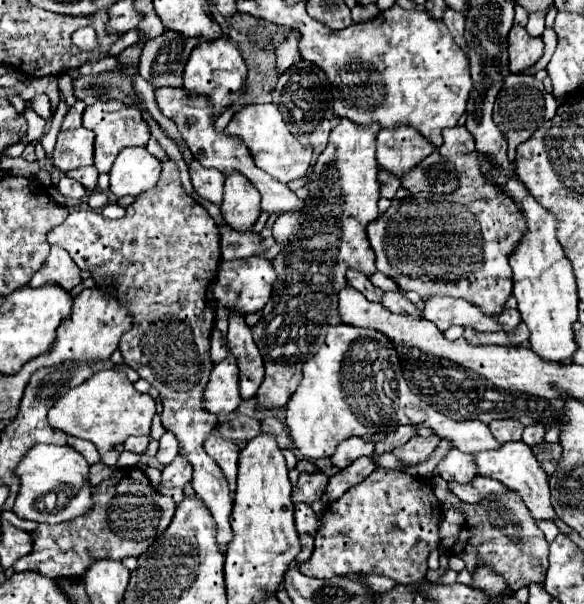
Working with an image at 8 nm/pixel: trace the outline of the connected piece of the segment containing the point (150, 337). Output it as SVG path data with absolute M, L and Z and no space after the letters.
M172 158L162 160L162 174L156 188L136 196L136 200L126 206L126 214L120 220L104 220L94 210L76 210L70 212L66 222L54 226L48 232L48 242L62 246L68 250L72 260L78 264L80 270L88 270L98 288L104 288L108 296L116 298L126 306L132 314L132 330L124 334L120 344L120 352L124 362L134 368L140 378L150 382L160 398L162 398L162 424L166 430L172 430L180 442L180 456L186 458L194 466L192 486L196 496L204 500L208 510L212 512L218 524L218 544L220 550L226 550L228 542L232 540L230 530L230 514L232 514L232 498L228 492L228 482L216 462L204 450L204 438L208 438L214 428L218 426L216 414L210 414L202 406L204 388L208 384L212 372L210 360L210 334L216 322L216 298L214 298L214 284L218 266L222 262L220 256L220 232L212 216L206 212L204 206L196 204L180 184L180 170Z

